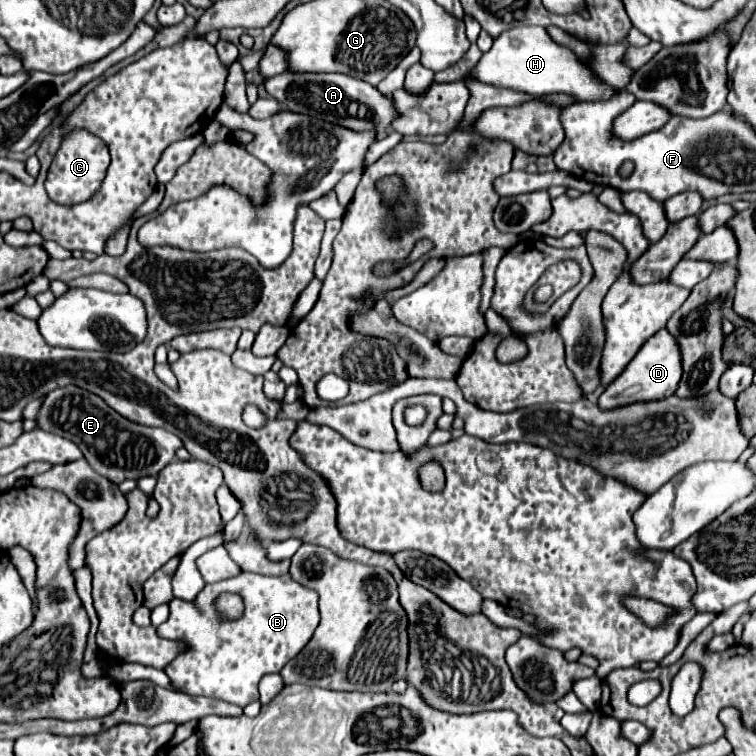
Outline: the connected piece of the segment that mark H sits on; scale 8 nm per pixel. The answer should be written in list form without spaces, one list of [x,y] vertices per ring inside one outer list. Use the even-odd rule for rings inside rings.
[[[543,27],[507,29],[493,41],[493,47],[487,53],[483,53],[479,63],[467,75],[481,77],[481,81],[497,87],[523,89],[525,93],[533,95],[569,93],[575,95],[579,101],[601,101],[615,93],[615,89],[609,89],[605,83],[591,77],[589,67],[583,65],[571,49],[551,41]]]

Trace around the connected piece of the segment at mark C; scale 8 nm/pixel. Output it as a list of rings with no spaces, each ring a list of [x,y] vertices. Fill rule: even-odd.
[[[75,129],[61,143],[61,149],[57,151],[53,165],[47,173],[45,191],[47,191],[49,199],[59,205],[75,205],[75,203],[83,203],[83,201],[91,199],[97,193],[97,189],[101,187],[109,163],[111,163],[111,159],[109,159],[107,145],[101,139],[93,137],[91,133],[85,133],[85,129]]]

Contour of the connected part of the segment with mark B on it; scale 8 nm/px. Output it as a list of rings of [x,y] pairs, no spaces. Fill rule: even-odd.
[[[241,571],[237,577],[205,585],[199,593],[199,597],[189,603],[183,599],[173,599],[169,603],[169,619],[157,627],[157,635],[173,641],[187,643],[187,653],[179,653],[167,667],[165,673],[171,677],[173,685],[177,685],[183,693],[189,695],[205,695],[215,697],[221,701],[235,703],[239,707],[245,707],[251,701],[259,699],[257,685],[263,675],[279,673],[313,637],[313,631],[319,625],[319,595],[313,589],[307,589],[291,579],[291,575],[279,575],[279,577],[265,577],[257,573]],[[221,593],[237,593],[243,599],[245,611],[239,619],[227,619],[219,615],[215,601]]]

